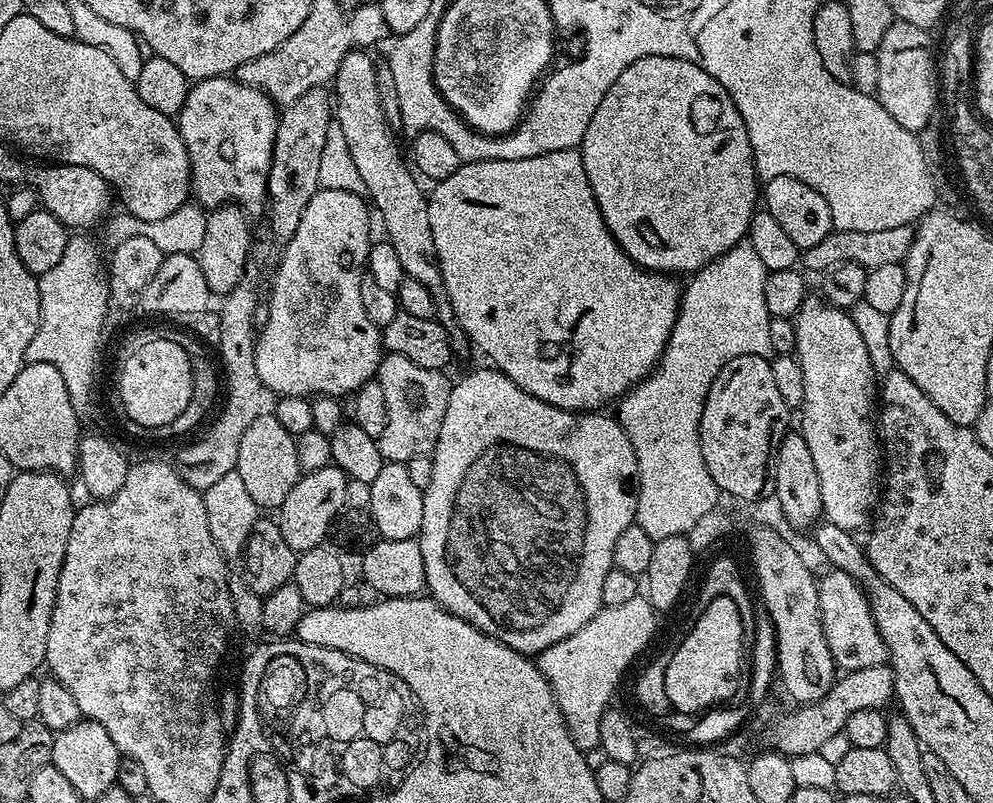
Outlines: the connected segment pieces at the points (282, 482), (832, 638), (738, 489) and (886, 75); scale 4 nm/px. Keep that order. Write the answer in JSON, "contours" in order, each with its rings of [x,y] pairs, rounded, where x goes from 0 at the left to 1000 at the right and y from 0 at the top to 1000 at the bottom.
{"contours":[[[[276,516],[256,521],[256,526],[248,531],[248,540],[244,540],[237,588],[244,595],[249,614],[262,635],[282,634],[284,625],[288,625],[288,615],[296,610],[296,605],[302,599],[304,592],[300,580],[298,544],[292,540],[292,535],[286,534],[284,526],[280,526]]],[[[838,707],[825,719],[824,731],[826,733],[826,773],[843,833],[859,837],[869,832],[887,831],[894,821],[892,800],[888,800],[888,790],[884,790],[884,780],[880,780],[874,746],[865,725],[861,724],[856,715],[844,707]]],[[[751,441],[725,458],[707,511],[705,554],[711,585],[726,614],[752,625],[780,614],[781,567],[788,545],[796,537],[794,518],[796,509],[779,477],[774,445]]],[[[899,24],[896,37],[892,37],[892,47],[883,57],[884,72],[884,112],[882,123],[912,162],[923,167],[936,158],[939,143],[943,139],[943,110],[945,115],[945,81],[939,66],[939,50],[936,36],[916,32],[916,27]]]]}

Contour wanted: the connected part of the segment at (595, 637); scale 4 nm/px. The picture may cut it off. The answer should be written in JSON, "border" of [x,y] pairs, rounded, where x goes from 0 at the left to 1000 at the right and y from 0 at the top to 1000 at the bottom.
{"border":[[[646,740],[634,745],[634,750],[626,750],[626,755],[605,756],[604,762],[598,765],[598,770],[590,775],[590,780],[586,780],[586,785],[578,785],[574,795],[558,800],[558,804],[546,809],[539,818],[544,838],[552,846],[552,853],[556,856],[556,863],[566,884],[566,894],[570,899],[576,923],[582,928],[585,936],[596,939],[596,935],[599,938],[603,933],[608,888],[617,875],[616,866],[619,864],[628,836],[635,829],[636,821],[656,800],[657,791],[661,787],[661,771],[661,758],[653,748],[652,741]]]}

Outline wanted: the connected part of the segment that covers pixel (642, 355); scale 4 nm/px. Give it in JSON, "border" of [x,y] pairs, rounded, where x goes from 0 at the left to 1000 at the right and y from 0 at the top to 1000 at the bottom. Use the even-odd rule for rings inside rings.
{"border":[[[575,184],[574,187],[558,187],[558,192],[546,192],[542,197],[526,197],[522,202],[502,202],[501,199],[477,199],[474,202],[464,203],[461,212],[457,212],[457,217],[453,217],[453,222],[442,225],[438,230],[439,234],[433,239],[431,244],[431,260],[433,262],[433,286],[437,286],[437,311],[441,311],[441,326],[443,328],[443,340],[447,347],[447,360],[451,367],[451,375],[455,377],[455,385],[459,392],[459,403],[462,412],[466,413],[468,420],[484,438],[485,442],[491,443],[490,452],[498,458],[501,463],[510,466],[522,481],[526,481],[526,486],[530,486],[530,491],[538,491],[538,496],[542,496],[546,501],[550,501],[559,508],[565,508],[571,513],[599,513],[608,511],[612,502],[623,499],[624,494],[632,492],[646,473],[650,473],[657,465],[658,458],[665,452],[665,442],[669,440],[669,432],[673,430],[675,416],[679,411],[679,401],[681,392],[685,390],[685,376],[687,372],[686,355],[681,355],[676,342],[667,339],[654,339],[652,334],[644,334],[640,328],[631,319],[622,306],[622,301],[614,291],[614,286],[610,281],[610,276],[604,265],[602,252],[598,247],[598,237],[594,237],[594,222],[590,222],[590,207],[586,202],[583,188]]]}

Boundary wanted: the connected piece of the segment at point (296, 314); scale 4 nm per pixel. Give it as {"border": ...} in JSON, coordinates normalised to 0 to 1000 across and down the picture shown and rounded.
{"border":[[[323,234],[308,252],[300,286],[280,319],[270,400],[258,421],[260,471],[271,489],[279,494],[346,496],[383,460],[385,413],[369,392],[363,365],[365,339],[354,330],[371,328],[371,313],[377,303],[371,264],[368,245],[352,237]]]}

